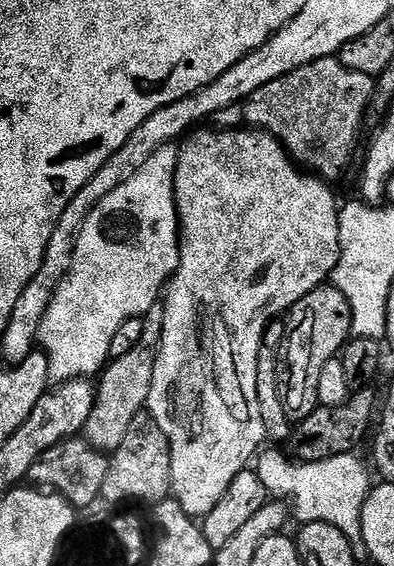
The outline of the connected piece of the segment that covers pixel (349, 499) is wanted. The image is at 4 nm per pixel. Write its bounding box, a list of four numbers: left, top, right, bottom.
[262,453,372,549]

